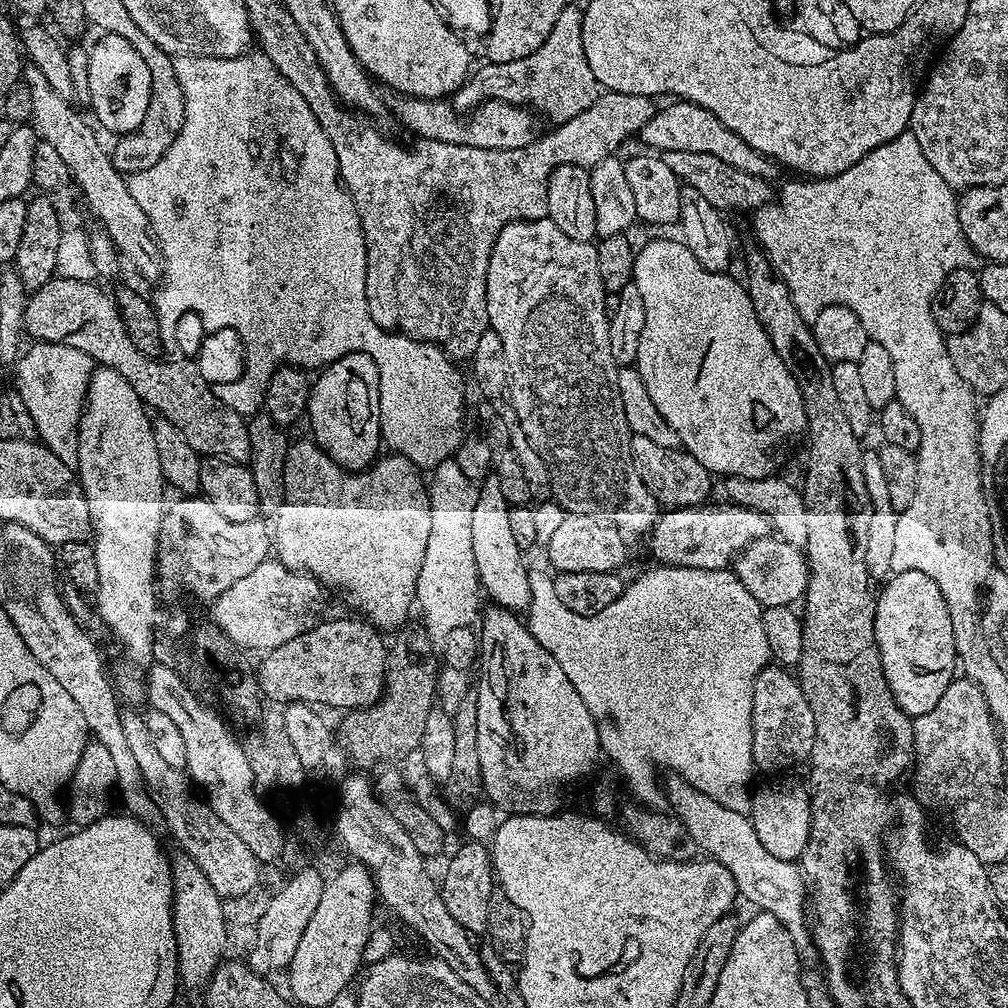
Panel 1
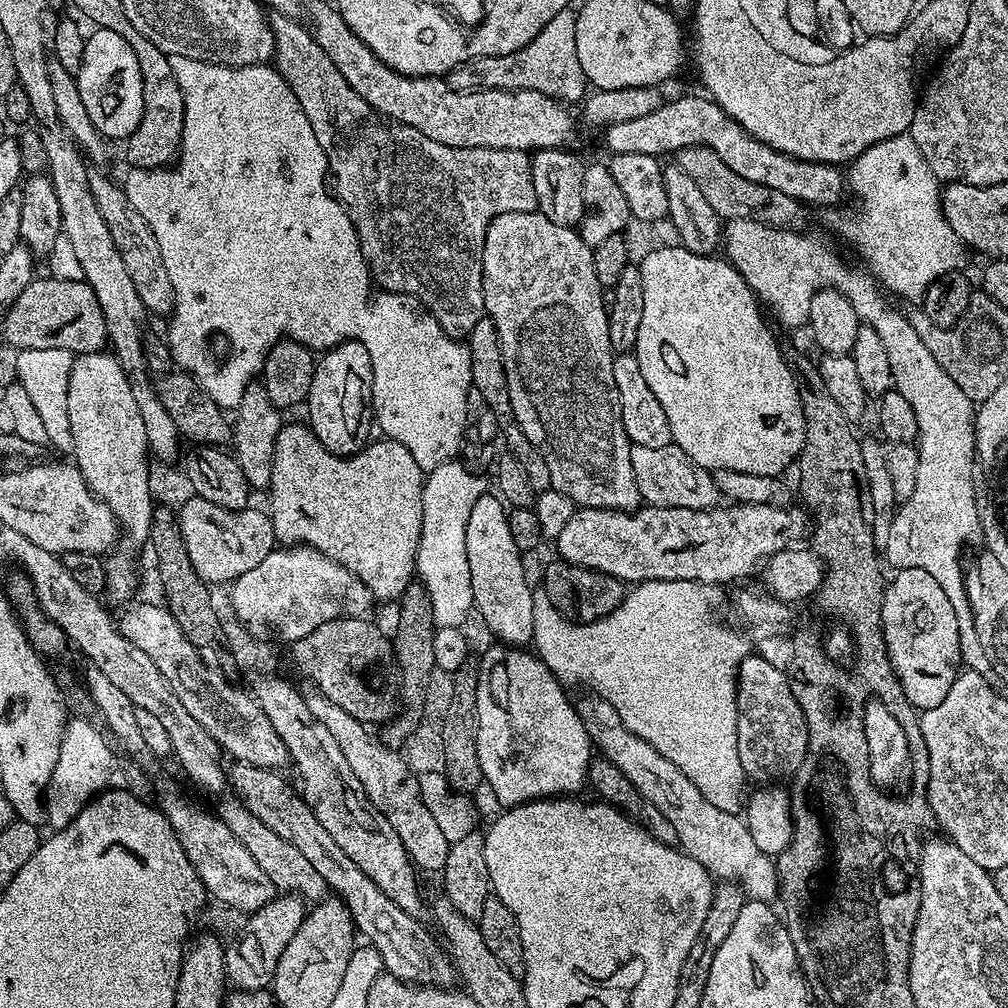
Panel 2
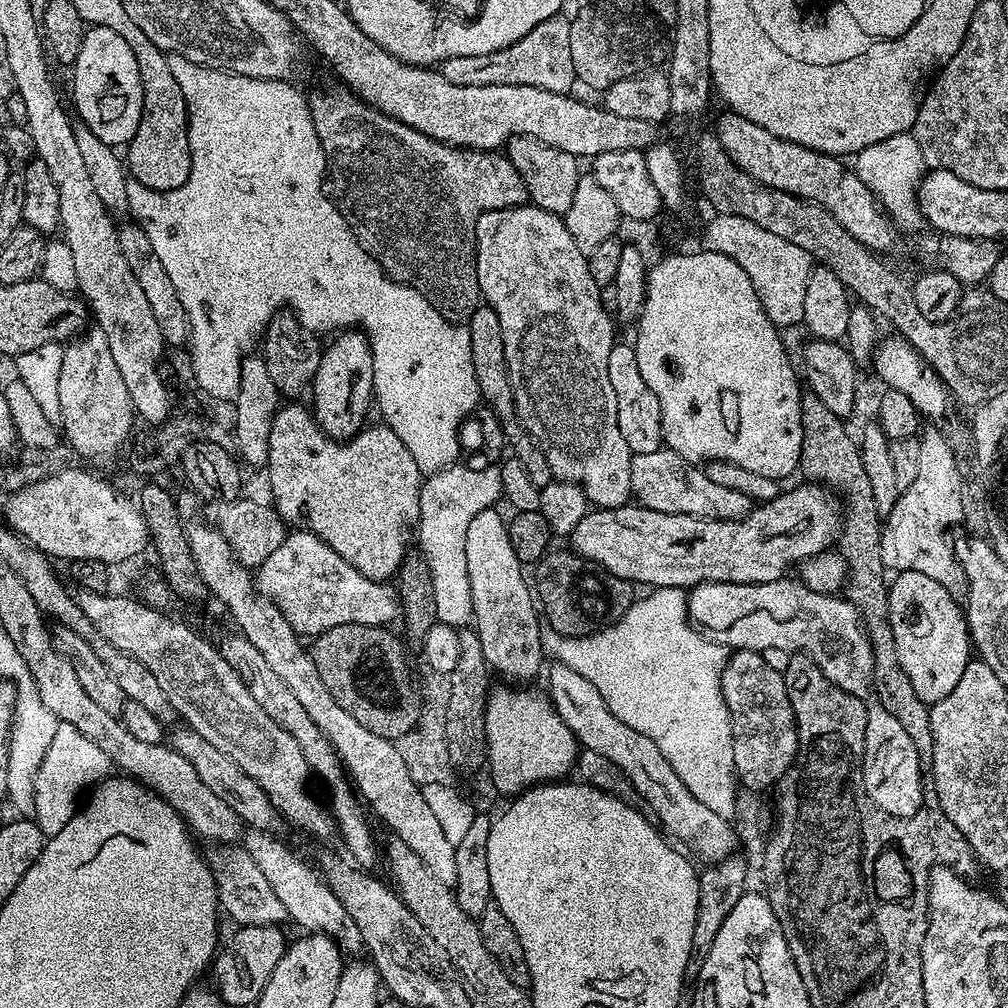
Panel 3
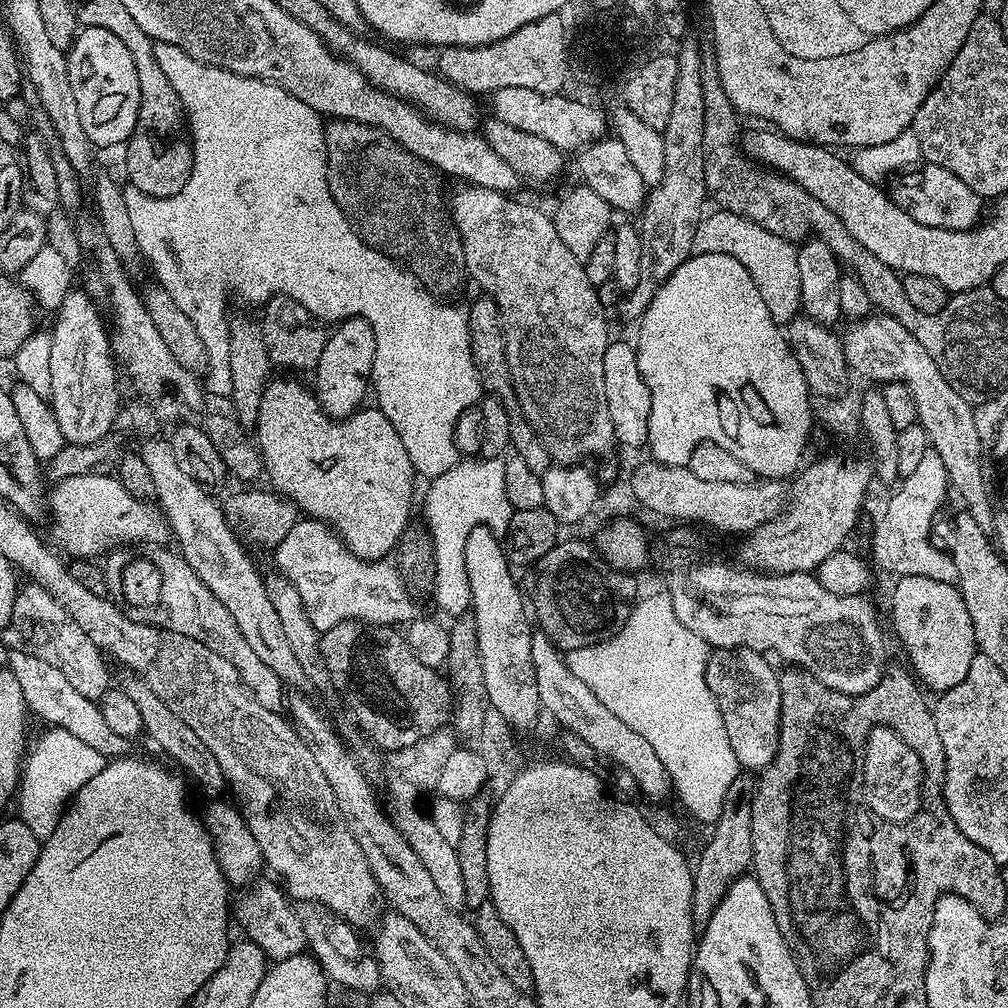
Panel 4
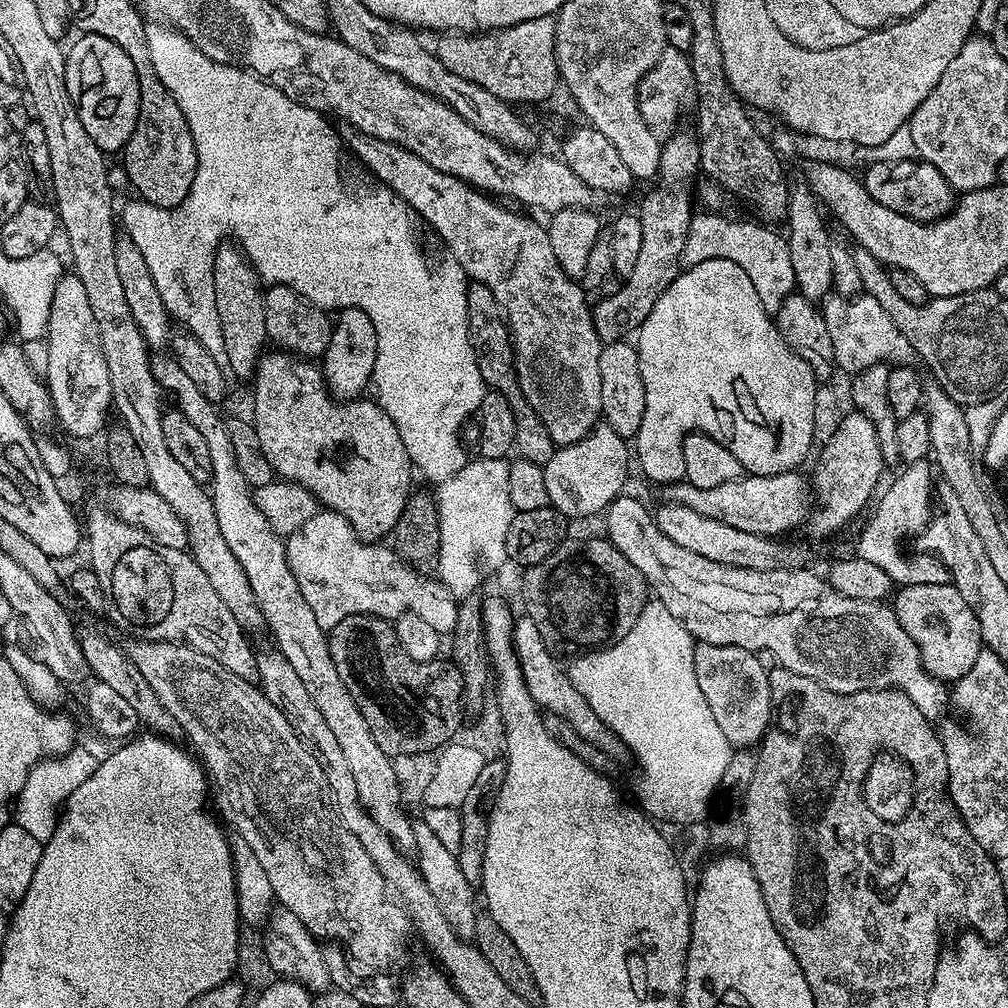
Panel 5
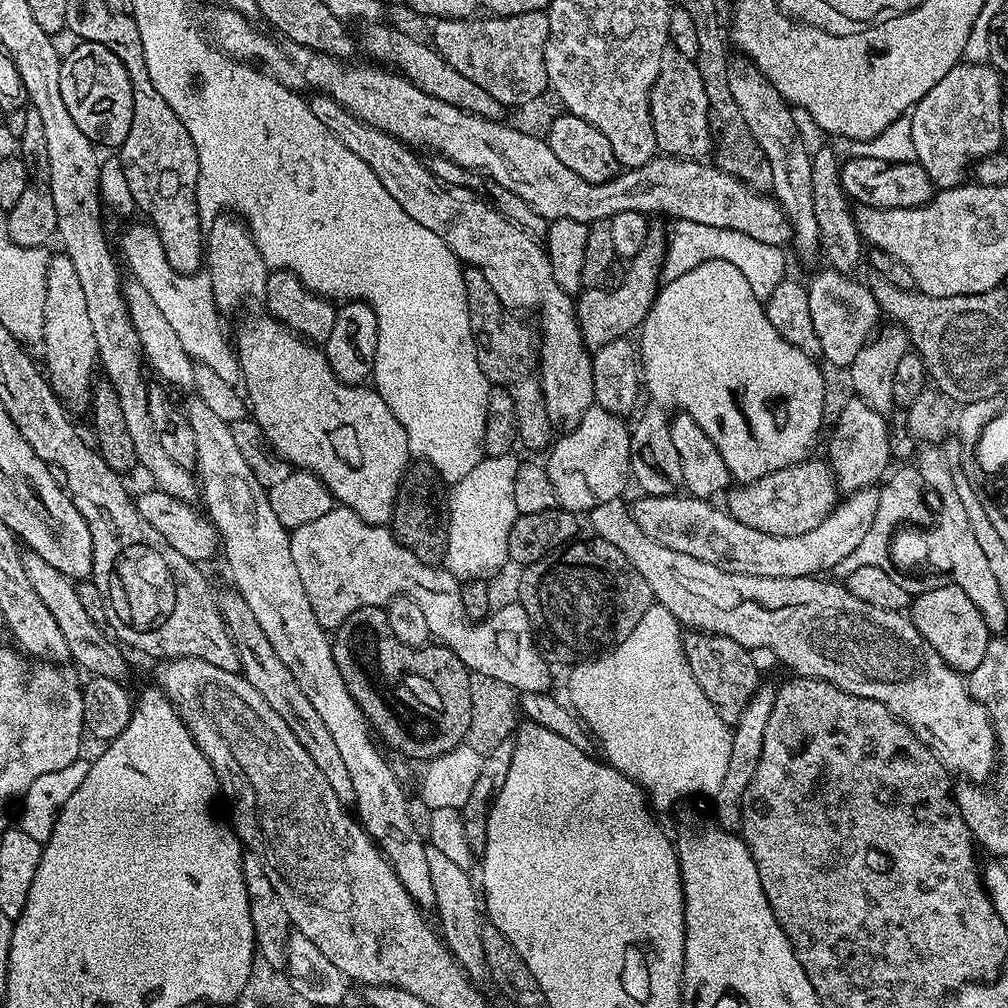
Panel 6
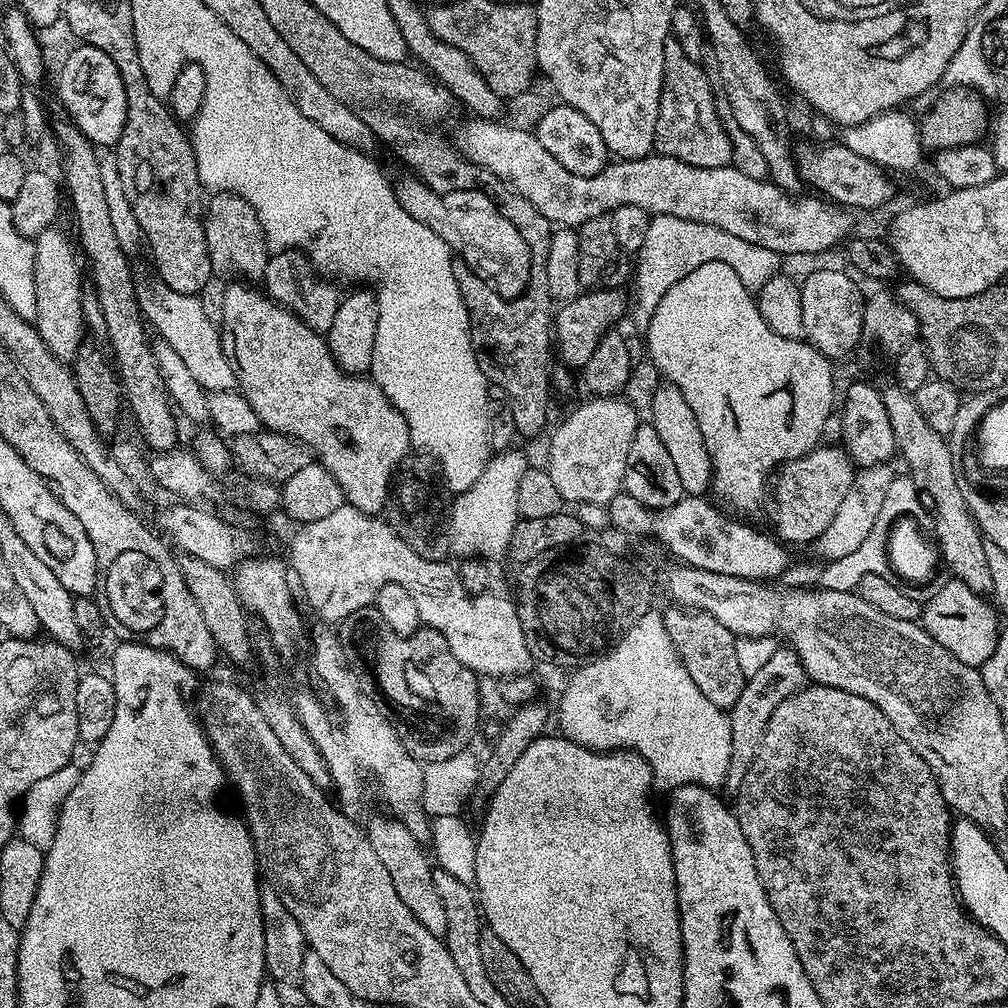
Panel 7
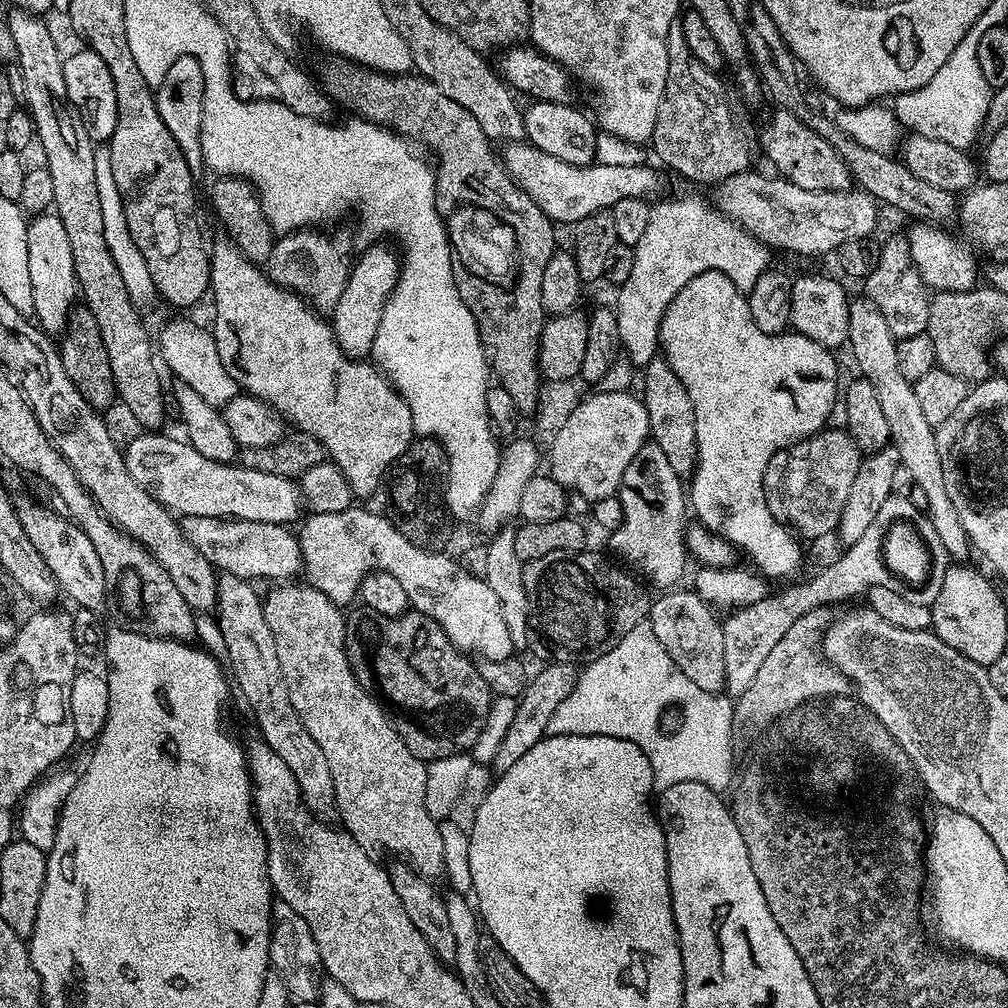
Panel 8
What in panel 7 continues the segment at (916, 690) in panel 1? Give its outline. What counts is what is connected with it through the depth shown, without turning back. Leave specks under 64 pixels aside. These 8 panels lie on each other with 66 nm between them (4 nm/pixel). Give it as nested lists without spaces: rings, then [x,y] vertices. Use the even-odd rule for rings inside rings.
[[[948,578],[927,600],[922,608],[922,627],[931,634],[934,642],[938,642],[938,646],[946,646],[946,650],[950,650],[958,662],[966,662],[966,666],[971,668],[979,668],[986,658],[990,658],[990,654],[994,654],[1002,625],[997,609],[981,593],[960,580]]]

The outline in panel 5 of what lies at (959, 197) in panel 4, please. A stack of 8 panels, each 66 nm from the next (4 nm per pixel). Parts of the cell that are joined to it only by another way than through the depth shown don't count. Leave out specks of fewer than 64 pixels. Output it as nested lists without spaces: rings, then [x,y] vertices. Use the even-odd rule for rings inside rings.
[[[919,159],[891,162],[880,160],[877,164],[867,165],[863,170],[862,179],[870,198],[874,198],[874,202],[882,202],[882,206],[889,210],[894,210],[894,214],[902,214],[911,220],[940,220],[952,211],[958,199],[950,182],[942,178],[940,171]]]

